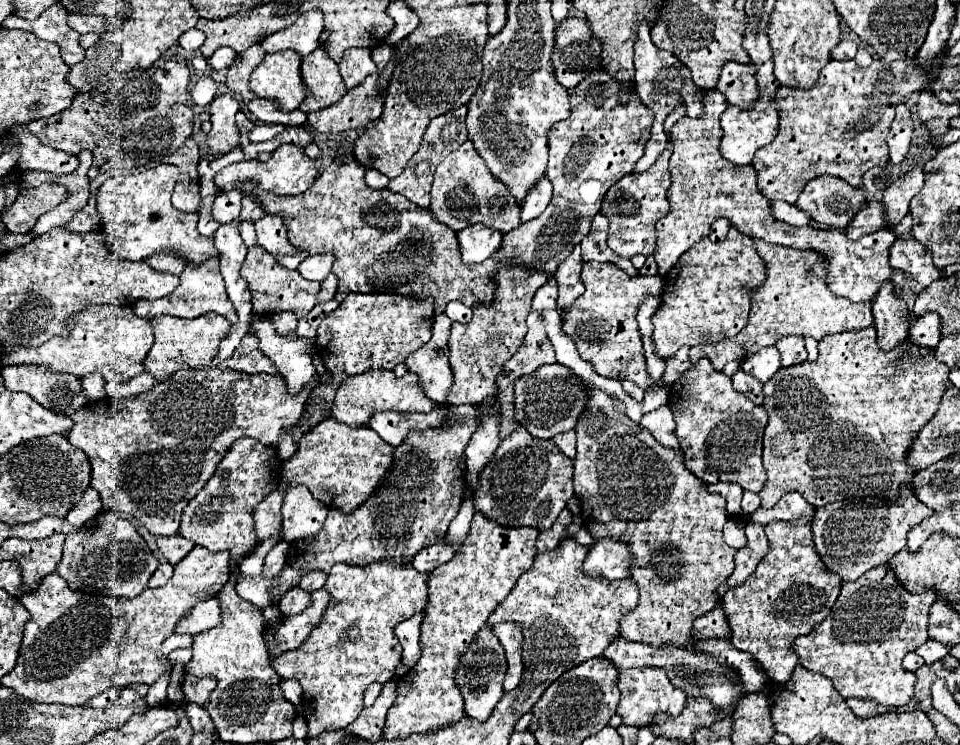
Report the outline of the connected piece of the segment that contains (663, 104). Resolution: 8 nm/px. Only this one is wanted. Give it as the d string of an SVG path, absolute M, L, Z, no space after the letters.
M647 20L641 22L639 32L637 32L637 42L635 42L635 88L637 88L641 102L651 106L651 110L655 112L655 124L651 130L651 140L645 148L645 156L637 160L635 170L633 170L633 172L643 172L643 170L651 168L651 164L655 164L655 160L661 156L661 152L667 146L665 132L663 132L663 122L665 122L667 114L675 106L685 106L687 116L691 116L691 118L701 116L701 98L703 98L703 90L699 92L699 88L695 88L695 84L691 82L691 72L671 52L659 50L651 42Z

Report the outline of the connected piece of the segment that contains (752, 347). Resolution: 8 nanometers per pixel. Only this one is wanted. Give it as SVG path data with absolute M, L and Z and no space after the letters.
M755 240L755 248L767 264L767 280L751 300L747 326L737 336L693 346L689 352L691 362L697 362L699 358L709 358L715 370L723 370L727 362L745 360L749 354L761 350L763 346L773 346L781 336L795 334L795 336L811 336L815 340L821 340L827 334L867 328L873 324L871 302L853 304L849 300L837 298L827 288L829 260L819 252L795 250L789 246L769 244L765 240Z

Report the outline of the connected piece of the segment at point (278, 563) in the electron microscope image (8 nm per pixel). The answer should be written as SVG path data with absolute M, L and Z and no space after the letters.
M283 540L279 542L269 554L267 554L267 560L265 560L265 568L263 568L263 574L265 576L277 576L283 566L287 564L287 552L289 552L289 544Z

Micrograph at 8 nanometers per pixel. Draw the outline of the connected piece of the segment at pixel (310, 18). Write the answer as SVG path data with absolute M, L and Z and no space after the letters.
M309 10L303 12L289 28L283 28L267 36L261 44L269 54L291 48L299 56L307 56L315 48L319 48L321 30L323 30L323 14L319 14L317 10Z

